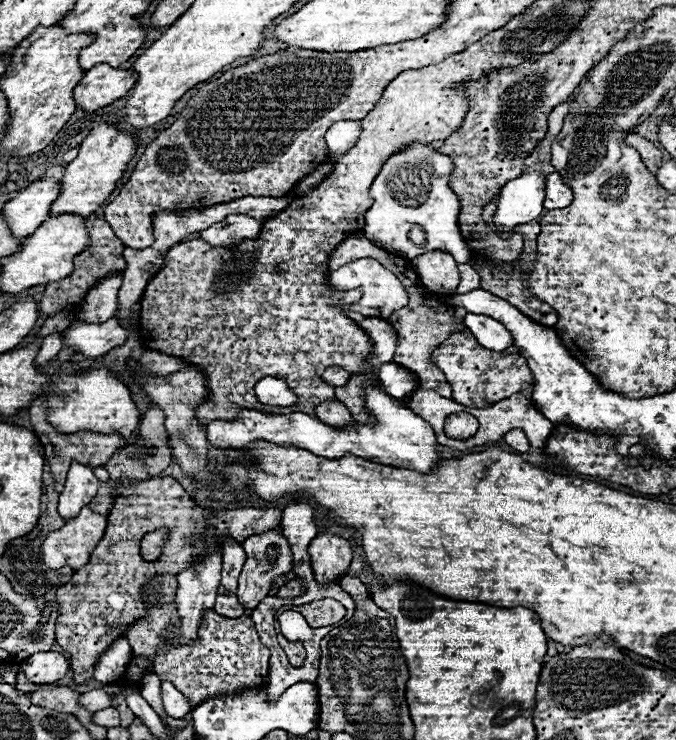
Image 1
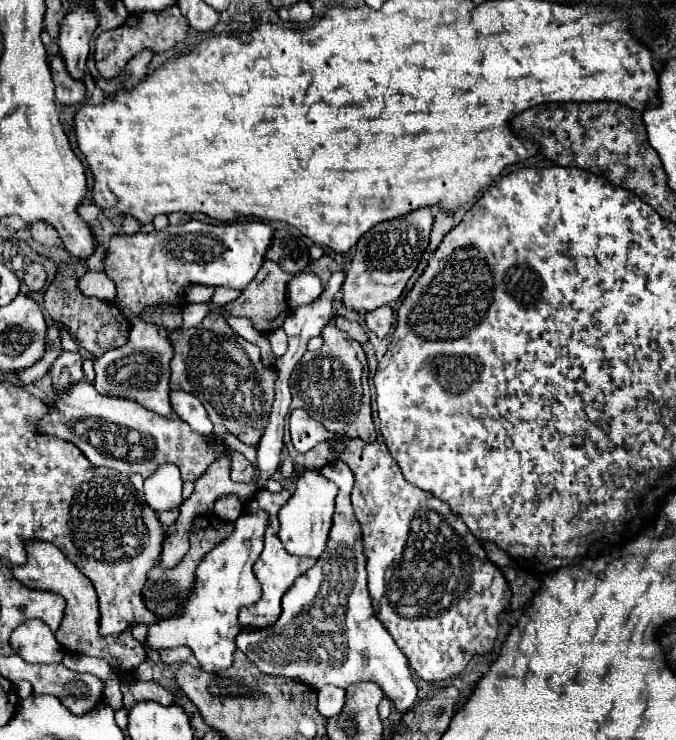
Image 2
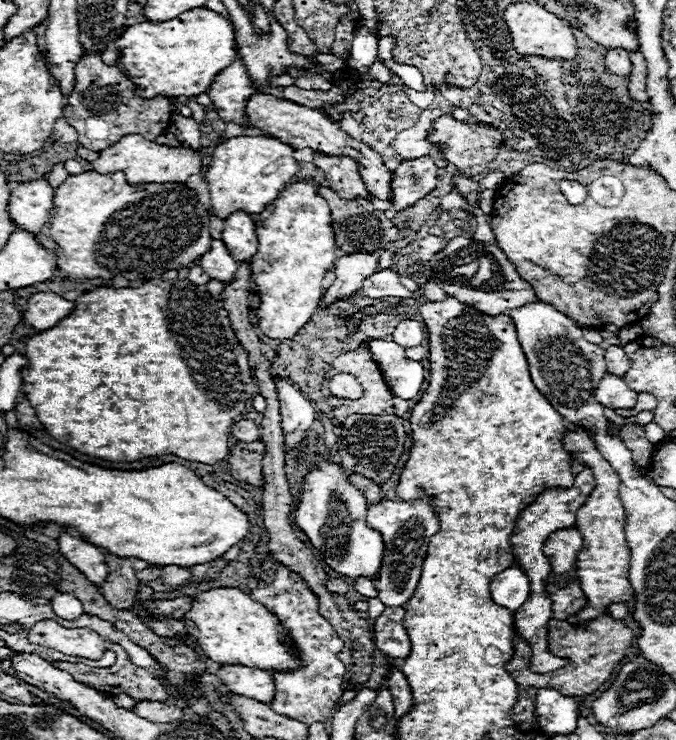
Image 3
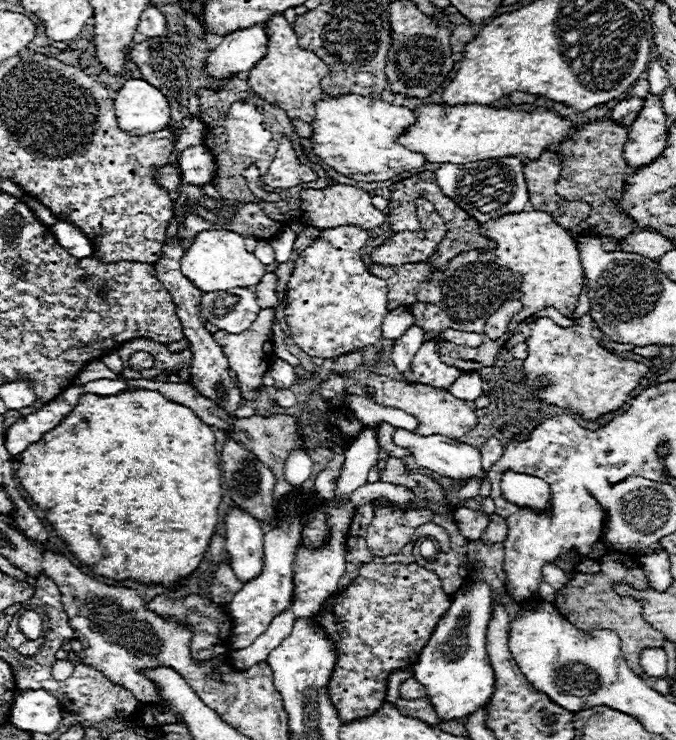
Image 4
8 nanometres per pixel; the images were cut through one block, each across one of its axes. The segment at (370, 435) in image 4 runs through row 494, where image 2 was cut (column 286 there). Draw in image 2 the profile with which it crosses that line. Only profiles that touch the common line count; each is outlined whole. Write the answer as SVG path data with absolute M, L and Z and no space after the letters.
M278 328L276 332L270 332L268 334L268 340L270 340L270 346L272 346L272 352L276 358L280 358L286 348L288 348L288 340L286 340L286 332L282 328Z

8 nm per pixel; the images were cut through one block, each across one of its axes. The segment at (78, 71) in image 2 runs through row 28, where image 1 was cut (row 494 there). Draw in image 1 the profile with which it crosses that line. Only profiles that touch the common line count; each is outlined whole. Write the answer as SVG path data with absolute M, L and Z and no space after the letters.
M72 462L72 468L64 484L64 492L60 494L58 514L64 520L76 518L76 514L96 496L96 490L98 478L94 476L94 472L86 466L80 466L78 462Z

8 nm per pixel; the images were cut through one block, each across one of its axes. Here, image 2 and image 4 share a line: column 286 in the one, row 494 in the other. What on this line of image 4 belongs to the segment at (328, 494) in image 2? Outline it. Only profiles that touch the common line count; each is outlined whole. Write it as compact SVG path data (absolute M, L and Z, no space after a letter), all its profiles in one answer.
M506 470L502 474L500 490L508 502L520 508L550 512L550 486L536 476Z

